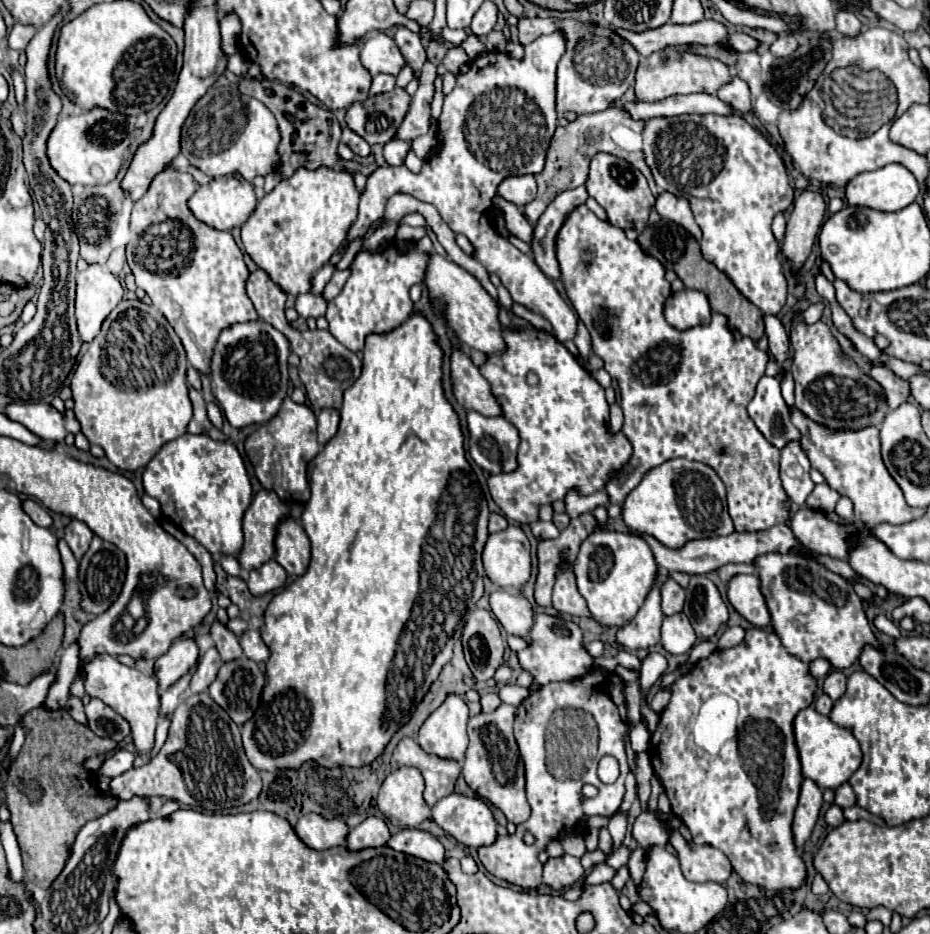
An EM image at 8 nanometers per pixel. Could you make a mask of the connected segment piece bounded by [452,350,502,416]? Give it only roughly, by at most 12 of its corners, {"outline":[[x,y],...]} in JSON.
{"outline":[[464,350],[452,354],[454,396],[466,410],[502,416],[490,384]]}

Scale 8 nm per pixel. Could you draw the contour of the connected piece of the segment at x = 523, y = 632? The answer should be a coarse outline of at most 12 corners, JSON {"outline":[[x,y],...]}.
{"outline":[[508,590],[490,606],[508,634],[528,638],[534,612],[524,596]]}

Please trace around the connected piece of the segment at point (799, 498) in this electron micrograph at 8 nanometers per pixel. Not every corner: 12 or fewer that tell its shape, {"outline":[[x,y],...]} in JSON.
{"outline":[[798,442],[782,448],[780,478],[790,502],[804,506],[814,490]]}

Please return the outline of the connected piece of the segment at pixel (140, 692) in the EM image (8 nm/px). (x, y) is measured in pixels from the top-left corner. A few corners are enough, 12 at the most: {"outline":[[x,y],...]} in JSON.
{"outline":[[96,654],[82,666],[92,698],[126,718],[138,752],[154,746],[154,676]]}

